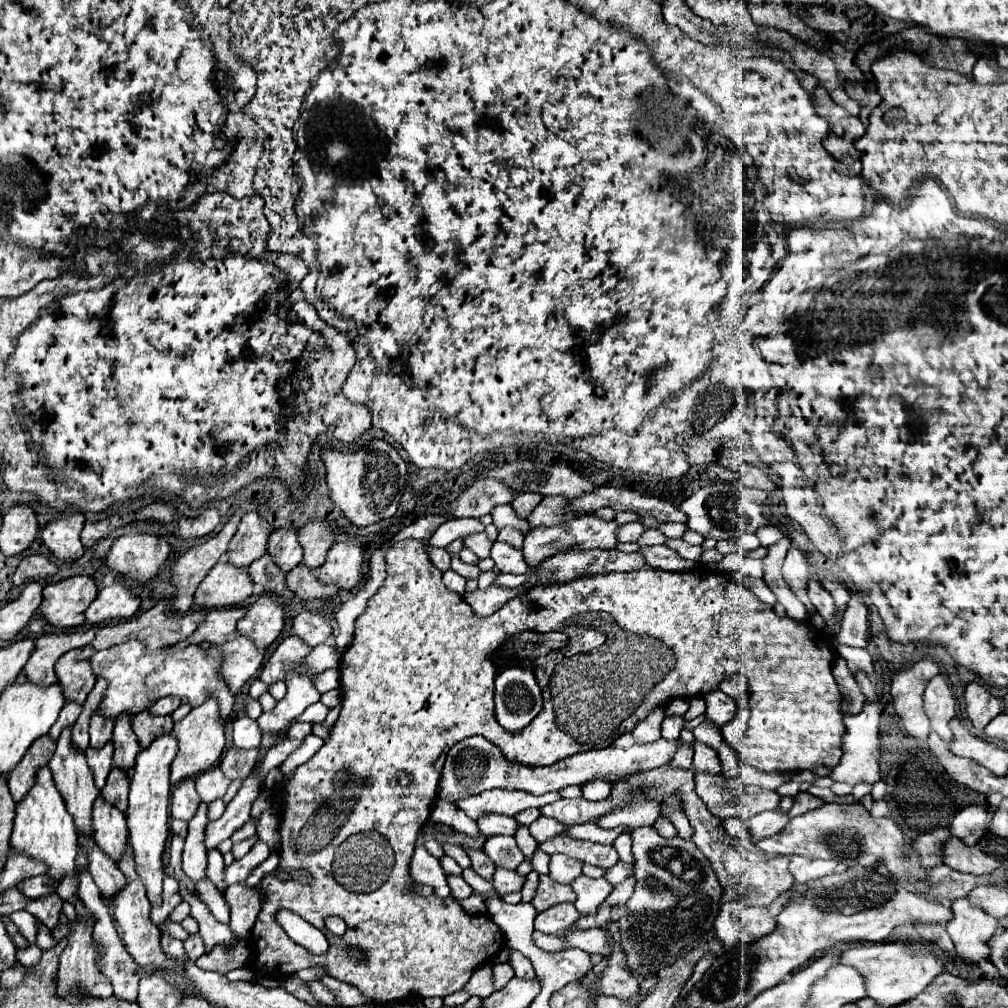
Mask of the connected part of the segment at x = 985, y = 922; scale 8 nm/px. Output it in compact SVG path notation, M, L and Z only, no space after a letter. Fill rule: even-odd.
M968 897L954 899L950 909L954 917L946 923L946 931L956 945L956 953L970 963L986 959L990 953L988 939L998 929L998 919L972 905Z

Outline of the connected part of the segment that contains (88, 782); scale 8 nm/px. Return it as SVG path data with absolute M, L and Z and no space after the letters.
M66 727L60 737L58 737L58 743L56 743L56 751L50 759L50 769L52 769L52 777L54 777L54 783L60 791L60 795L64 797L64 803L70 811L70 815L74 817L74 823L76 823L76 831L80 833L90 833L92 831L92 803L94 799L98 797L98 789L94 785L94 775L90 773L90 767L84 759L84 753L72 745L72 737L70 737L72 729Z

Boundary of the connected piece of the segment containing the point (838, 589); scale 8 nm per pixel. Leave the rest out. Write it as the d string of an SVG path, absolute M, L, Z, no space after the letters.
M824 579L822 585L832 593L834 601L836 601L836 605L838 605L838 613L842 613L842 611L846 609L848 599L850 599L850 591L846 589L846 585L840 583L840 581L830 581L830 579Z

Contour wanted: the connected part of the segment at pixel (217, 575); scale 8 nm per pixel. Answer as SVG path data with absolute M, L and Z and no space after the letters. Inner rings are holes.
M218 561L206 579L198 585L194 605L198 607L228 607L238 605L254 593L254 581L246 573L246 567L230 565L230 561Z

